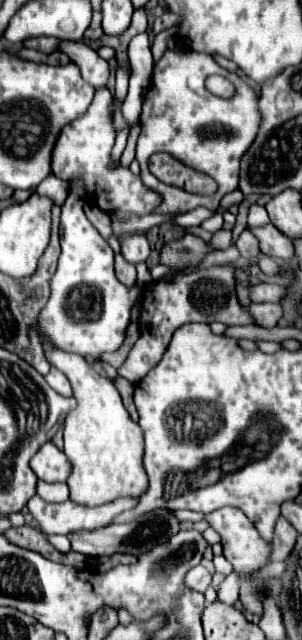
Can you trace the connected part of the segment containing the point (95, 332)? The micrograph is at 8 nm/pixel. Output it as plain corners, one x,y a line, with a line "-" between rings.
70,184
70,194
62,204
60,214
60,244
62,254
58,270
50,280
50,300
38,318
38,332
50,336
50,340
80,356
92,356
100,360
104,352
116,352
124,344
126,328
130,324
130,312
138,300
138,286
126,288
114,276
114,252
98,230
88,222
82,200
82,186

